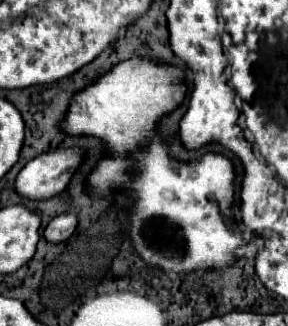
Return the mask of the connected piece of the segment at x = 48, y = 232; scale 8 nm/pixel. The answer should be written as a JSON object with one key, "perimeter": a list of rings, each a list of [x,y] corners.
{"perimeter":[[[62,213],[48,223],[48,227],[44,229],[44,239],[48,243],[62,243],[74,233],[76,225],[78,225],[78,219],[74,213]]]}

